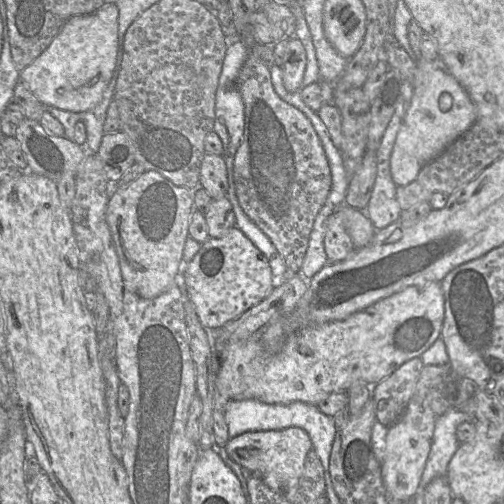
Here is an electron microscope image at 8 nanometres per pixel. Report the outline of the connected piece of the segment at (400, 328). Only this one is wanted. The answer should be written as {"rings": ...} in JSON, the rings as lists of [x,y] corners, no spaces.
{"rings":[[[430,282],[424,286],[407,287],[389,297],[386,297],[371,306],[358,311],[344,320],[330,321],[319,324],[313,324],[291,335],[277,351],[272,352],[263,346],[261,334],[257,332],[246,340],[229,341],[220,344],[220,366],[215,379],[216,391],[228,400],[257,399],[268,404],[289,404],[292,402],[305,402],[318,405],[330,393],[338,390],[348,390],[356,381],[364,381],[369,385],[376,385],[380,381],[389,377],[398,367],[408,360],[420,357],[423,352],[428,350],[432,344],[440,337],[444,322],[445,299],[440,282]]]}

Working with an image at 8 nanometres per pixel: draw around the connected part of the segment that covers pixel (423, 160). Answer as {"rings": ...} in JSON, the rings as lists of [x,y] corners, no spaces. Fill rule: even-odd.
{"rings":[[[412,19],[408,27],[408,37],[412,55],[417,62],[417,71],[413,96],[401,123],[390,159],[391,176],[397,186],[414,181],[426,164],[443,153],[479,118],[476,105],[462,83],[450,71],[439,69],[432,63],[433,60],[422,57],[423,33],[420,24]],[[443,93],[448,93],[453,98],[453,104],[448,110],[442,110],[439,105]]]}

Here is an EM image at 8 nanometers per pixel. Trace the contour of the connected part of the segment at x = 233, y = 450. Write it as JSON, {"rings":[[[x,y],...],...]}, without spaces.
{"rings":[[[299,427],[245,432],[229,438],[225,444],[226,452],[233,461],[257,474],[269,488],[286,493],[294,493],[297,490],[305,458],[312,448],[308,433]]]}

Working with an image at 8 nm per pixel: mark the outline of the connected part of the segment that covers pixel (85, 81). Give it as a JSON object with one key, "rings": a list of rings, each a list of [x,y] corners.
{"rings":[[[105,4],[89,15],[68,19],[49,46],[19,74],[19,81],[45,106],[83,112],[102,99],[115,68],[118,50],[118,8]]]}

